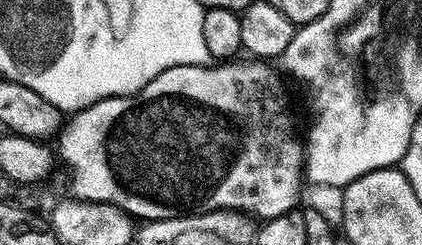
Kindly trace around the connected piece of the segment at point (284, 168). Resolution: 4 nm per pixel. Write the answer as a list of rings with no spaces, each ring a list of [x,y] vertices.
[[[232,60],[227,64],[213,64],[210,66],[175,66],[174,68],[166,68],[166,72],[162,72],[158,76],[154,76],[154,80],[150,80],[150,84],[146,84],[146,88],[142,88],[137,94],[128,94],[124,98],[107,98],[101,102],[96,102],[93,106],[88,106],[85,110],[75,111],[71,115],[72,118],[63,123],[62,129],[58,135],[60,141],[60,152],[58,148],[58,158],[68,165],[68,186],[72,189],[71,197],[77,202],[105,202],[111,206],[116,206],[123,210],[125,214],[131,216],[136,220],[147,220],[153,222],[154,220],[162,220],[163,218],[179,218],[186,214],[206,214],[214,212],[215,210],[232,210],[237,214],[251,216],[256,220],[267,220],[274,216],[282,216],[286,212],[297,209],[300,198],[300,181],[303,183],[306,178],[306,150],[300,142],[296,139],[296,134],[292,131],[292,118],[284,111],[284,98],[280,95],[280,82],[276,79],[277,71],[271,70],[269,63],[264,60],[244,60],[248,62],[240,62],[241,60]]]

